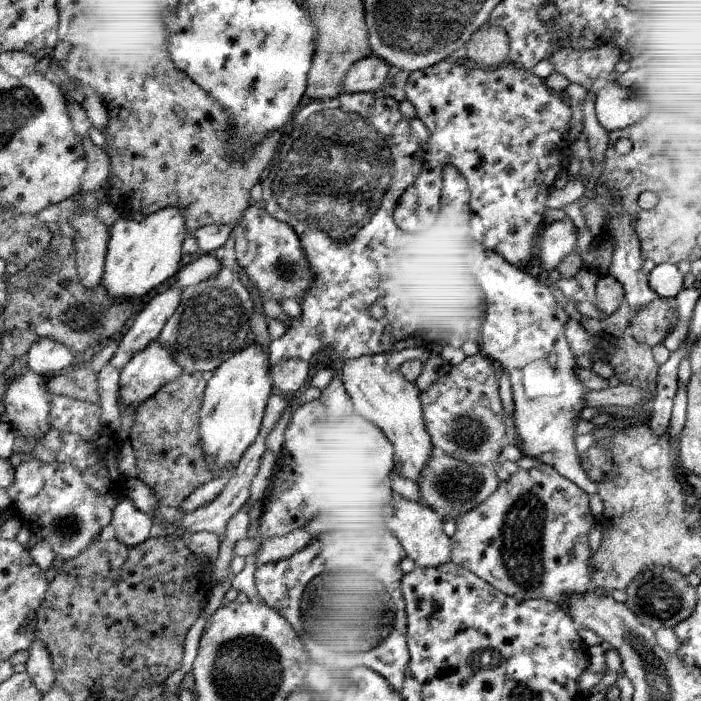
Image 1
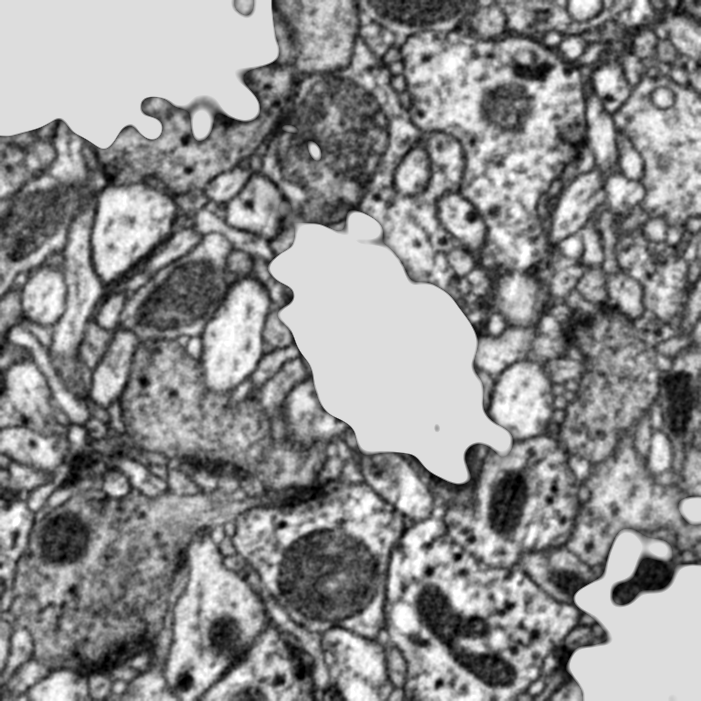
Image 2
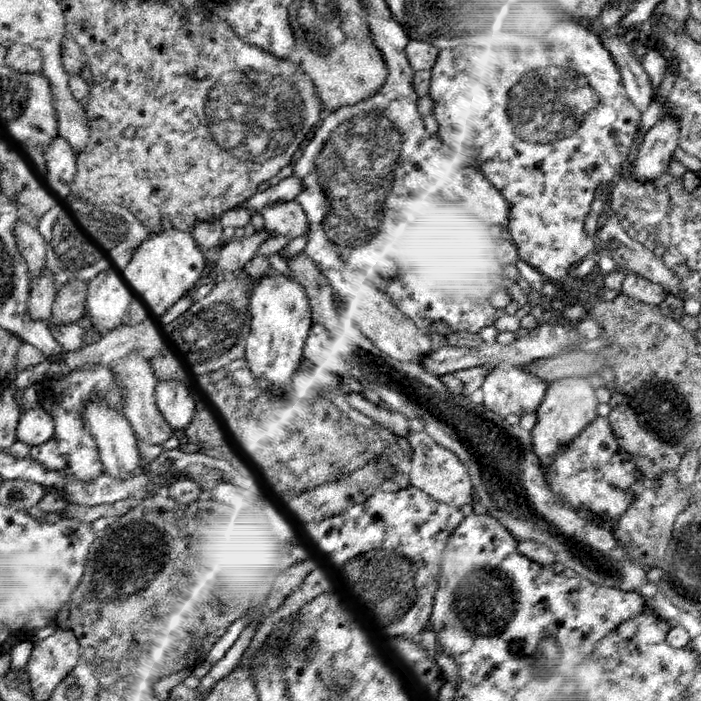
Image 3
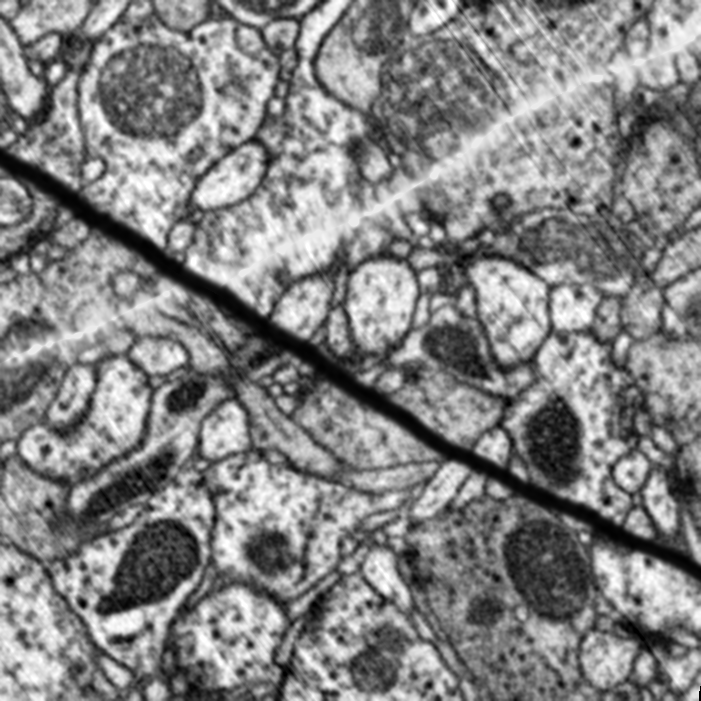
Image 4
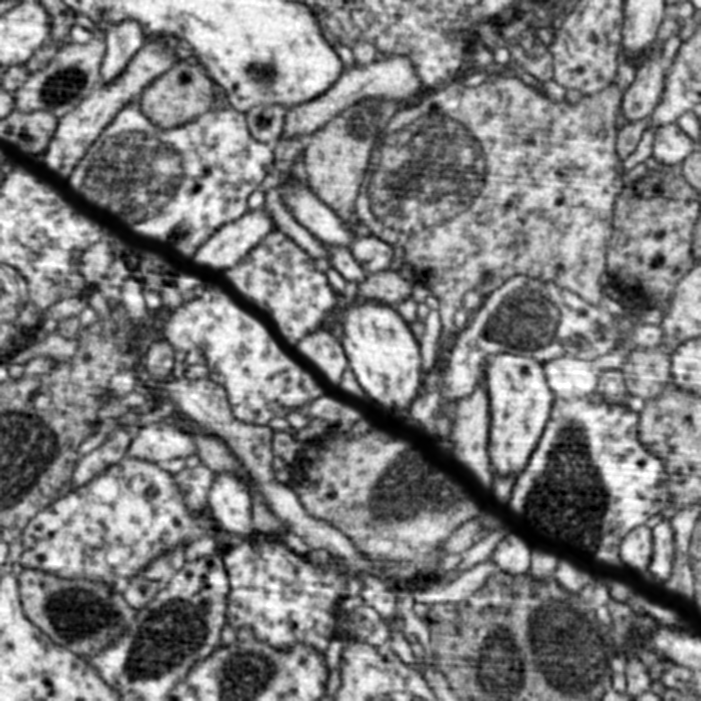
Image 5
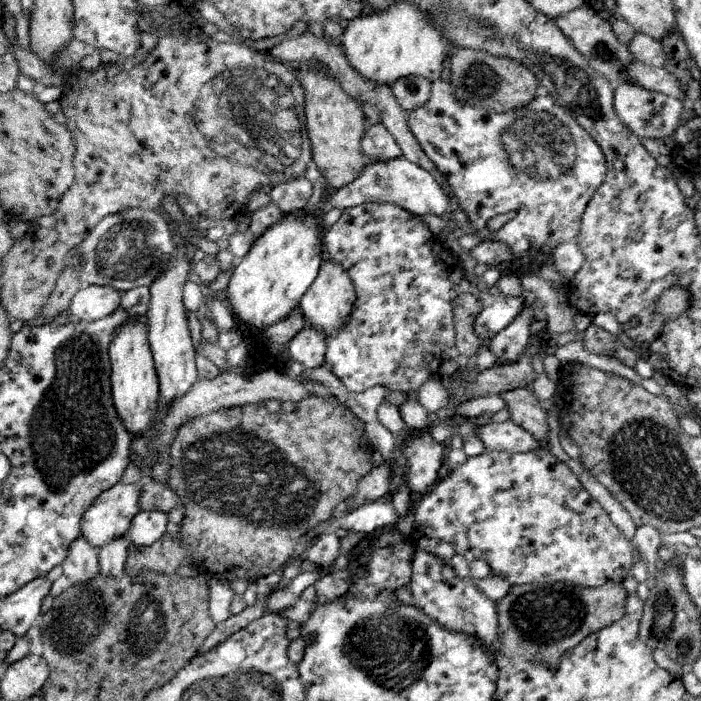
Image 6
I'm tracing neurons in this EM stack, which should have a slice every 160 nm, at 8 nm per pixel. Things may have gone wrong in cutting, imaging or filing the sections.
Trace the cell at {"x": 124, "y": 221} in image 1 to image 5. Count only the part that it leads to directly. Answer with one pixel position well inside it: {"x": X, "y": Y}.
{"x": 519, "y": 403}

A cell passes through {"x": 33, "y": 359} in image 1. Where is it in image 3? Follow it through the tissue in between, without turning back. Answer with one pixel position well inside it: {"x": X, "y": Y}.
{"x": 110, "y": 295}

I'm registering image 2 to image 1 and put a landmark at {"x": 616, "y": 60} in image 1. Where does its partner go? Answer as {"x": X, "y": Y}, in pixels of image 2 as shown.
{"x": 615, "y": 36}

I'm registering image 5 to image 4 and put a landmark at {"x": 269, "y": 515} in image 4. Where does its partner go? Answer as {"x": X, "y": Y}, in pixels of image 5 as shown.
{"x": 281, "y": 594}

